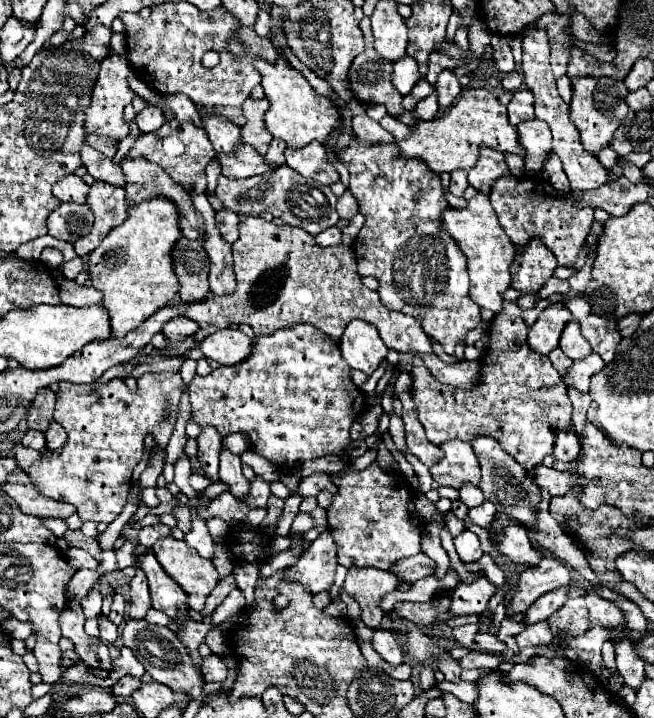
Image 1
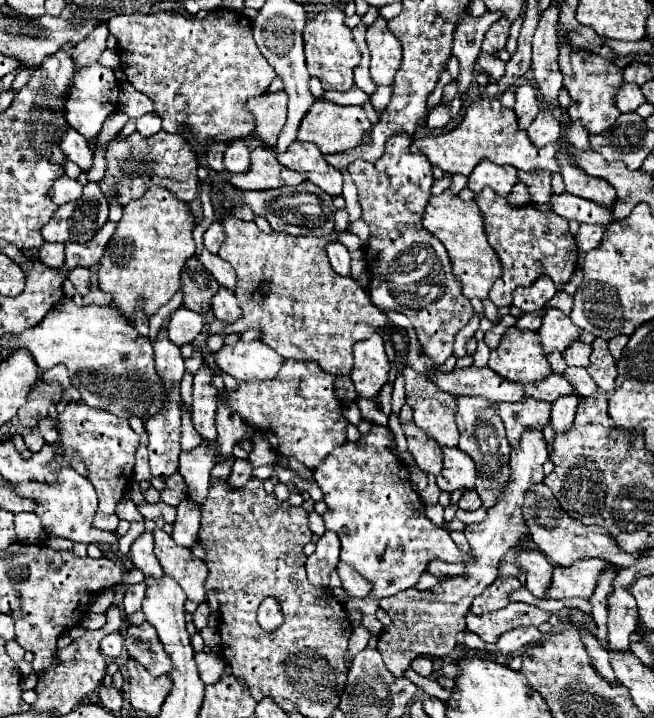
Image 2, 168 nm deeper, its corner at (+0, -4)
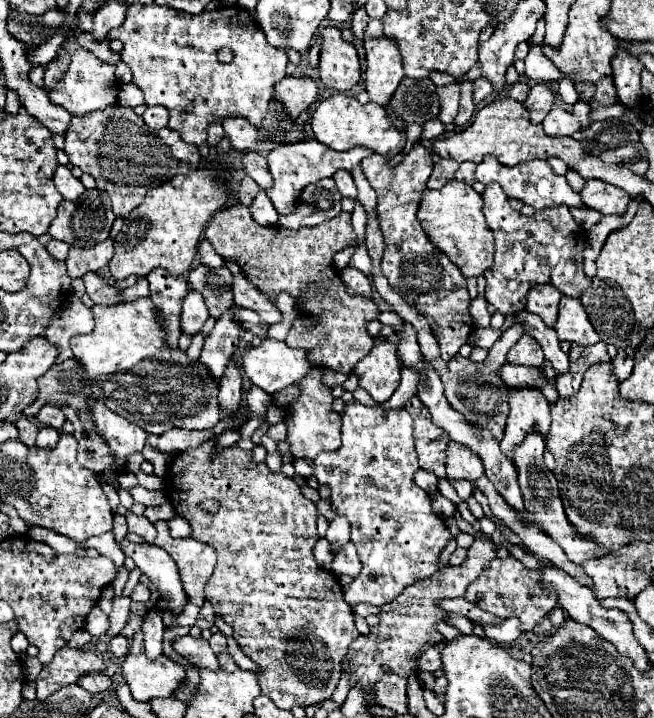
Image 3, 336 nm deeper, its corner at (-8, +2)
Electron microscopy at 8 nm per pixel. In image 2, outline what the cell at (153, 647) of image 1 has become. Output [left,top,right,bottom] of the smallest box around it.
[125,623,173,677]

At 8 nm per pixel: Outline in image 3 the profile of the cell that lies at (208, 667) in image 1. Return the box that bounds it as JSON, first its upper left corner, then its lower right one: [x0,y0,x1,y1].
[173,635,217,669]

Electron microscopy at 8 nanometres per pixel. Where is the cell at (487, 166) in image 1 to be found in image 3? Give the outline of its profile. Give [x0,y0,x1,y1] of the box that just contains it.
[475,157,583,211]

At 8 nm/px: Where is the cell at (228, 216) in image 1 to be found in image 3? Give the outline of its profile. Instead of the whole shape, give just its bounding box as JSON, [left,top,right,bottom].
[197,241,225,269]

